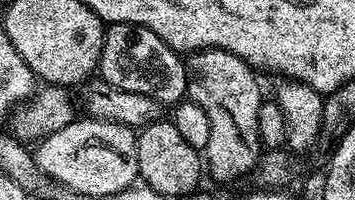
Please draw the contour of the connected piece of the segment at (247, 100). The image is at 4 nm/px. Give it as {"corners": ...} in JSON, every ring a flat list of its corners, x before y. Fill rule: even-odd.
{"corners":[[199,48,187,55,184,60,186,66,186,90,189,99,195,100,208,114,212,122,212,138,208,138,208,146,204,149,204,160,208,170,220,180,234,180,245,172,253,173,257,169,260,157,263,155,262,139,258,137,258,115,264,99,262,88,254,77,255,69,246,61,241,60,223,48]]}

